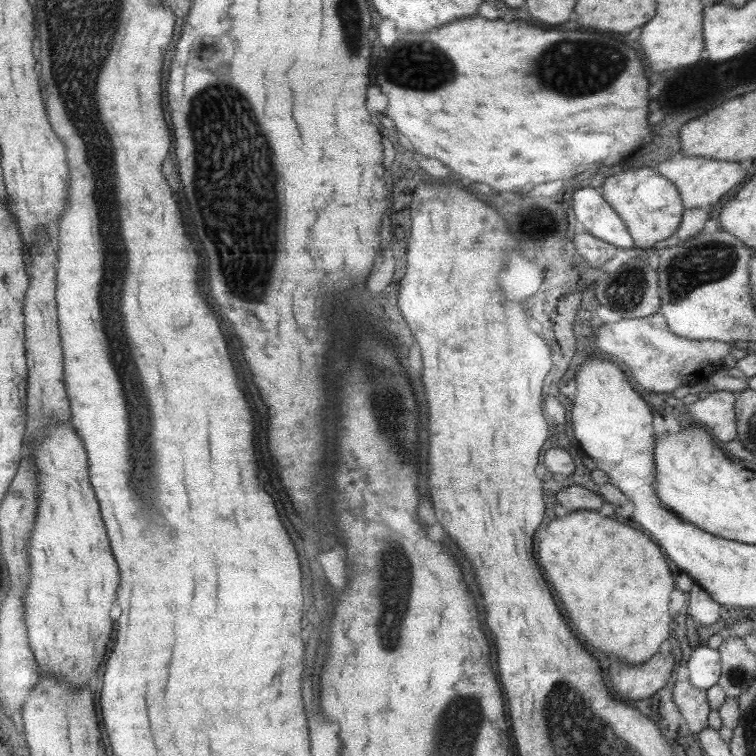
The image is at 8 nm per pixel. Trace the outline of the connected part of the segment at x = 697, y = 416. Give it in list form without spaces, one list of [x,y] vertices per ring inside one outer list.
[[[727,390],[711,392],[706,398],[698,399],[686,406],[694,423],[705,426],[708,432],[724,444],[737,438],[737,416],[735,400],[737,393]]]

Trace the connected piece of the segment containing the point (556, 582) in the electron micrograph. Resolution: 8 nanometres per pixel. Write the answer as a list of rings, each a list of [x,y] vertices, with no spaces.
[[[582,509],[568,512],[568,516],[564,516],[564,518],[558,517],[546,526],[546,536],[540,540],[540,546],[538,546],[538,560],[540,560],[541,569],[546,574],[548,584],[554,588],[554,594],[556,594],[562,610],[566,612],[568,620],[572,622],[576,634],[586,644],[590,644],[590,646],[594,646],[598,650],[604,650],[608,654],[616,654],[622,660],[626,660],[628,664],[642,664],[650,660],[651,656],[658,653],[658,649],[664,640],[673,636],[673,632],[668,628],[670,626],[670,620],[672,620],[670,610],[668,610],[668,604],[670,604],[670,592],[674,590],[674,576],[670,572],[670,566],[668,566],[666,556],[662,554],[662,550],[650,538],[646,538],[646,534],[642,534],[640,530],[634,530],[634,528],[630,528],[626,524],[620,524],[618,520],[614,520],[610,516],[605,516],[600,511]]]

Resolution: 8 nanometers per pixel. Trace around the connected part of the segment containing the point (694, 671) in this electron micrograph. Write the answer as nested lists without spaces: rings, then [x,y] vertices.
[[[694,645],[687,664],[692,686],[706,691],[716,685],[721,677],[721,654],[708,645]]]

